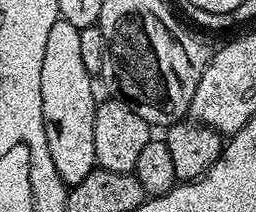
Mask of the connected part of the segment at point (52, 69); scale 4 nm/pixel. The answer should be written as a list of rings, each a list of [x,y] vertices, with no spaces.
[[[58,19],[47,34],[47,54],[43,58],[43,122],[47,134],[47,146],[51,150],[51,162],[66,186],[83,182],[97,163],[95,158],[95,110],[98,97],[93,97],[94,77],[83,66],[79,47],[81,29],[71,22]]]

